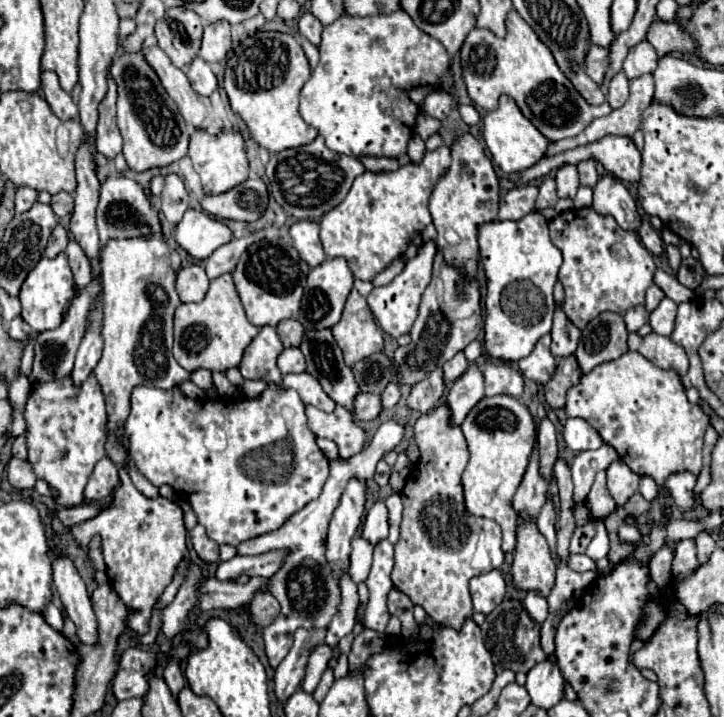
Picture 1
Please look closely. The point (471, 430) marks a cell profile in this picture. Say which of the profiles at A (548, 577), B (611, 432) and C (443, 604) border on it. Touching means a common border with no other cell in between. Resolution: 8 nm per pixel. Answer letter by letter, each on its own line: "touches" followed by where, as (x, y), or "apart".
A: touches (516, 539)
B: apart
C: touches (463, 494)

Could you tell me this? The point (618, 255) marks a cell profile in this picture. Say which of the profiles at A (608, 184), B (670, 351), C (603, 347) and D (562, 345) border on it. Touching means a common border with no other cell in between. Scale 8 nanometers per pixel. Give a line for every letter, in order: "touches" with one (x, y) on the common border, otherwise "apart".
A: touches (614, 218)
B: apart
C: touches (600, 315)
D: touches (569, 319)

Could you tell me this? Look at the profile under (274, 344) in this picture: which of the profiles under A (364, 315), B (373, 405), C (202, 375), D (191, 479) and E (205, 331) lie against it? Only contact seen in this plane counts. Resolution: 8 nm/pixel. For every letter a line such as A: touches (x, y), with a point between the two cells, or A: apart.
A: apart
B: apart
C: apart
D: touches (274, 382)
E: touches (247, 346)

